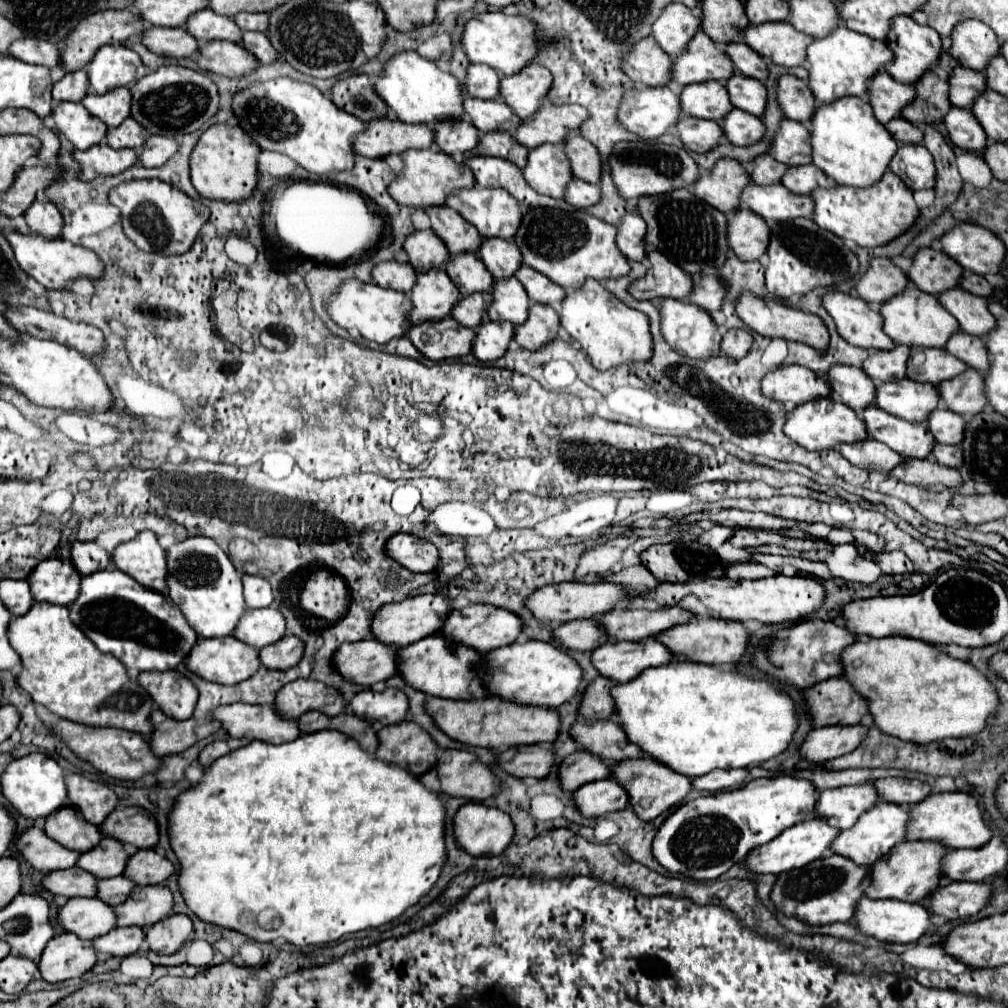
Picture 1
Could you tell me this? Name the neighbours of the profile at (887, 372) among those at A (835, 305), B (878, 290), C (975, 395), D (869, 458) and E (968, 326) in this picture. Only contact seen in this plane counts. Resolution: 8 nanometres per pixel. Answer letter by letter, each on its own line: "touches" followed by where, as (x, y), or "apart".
A: touches (882, 349)
B: apart
C: apart
D: apart
E: apart

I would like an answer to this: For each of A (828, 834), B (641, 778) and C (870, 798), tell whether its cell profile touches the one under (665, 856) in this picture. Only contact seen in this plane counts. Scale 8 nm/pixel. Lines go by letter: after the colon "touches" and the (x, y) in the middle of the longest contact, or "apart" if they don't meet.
A: touches (776, 835)
B: touches (673, 808)
C: touches (814, 804)

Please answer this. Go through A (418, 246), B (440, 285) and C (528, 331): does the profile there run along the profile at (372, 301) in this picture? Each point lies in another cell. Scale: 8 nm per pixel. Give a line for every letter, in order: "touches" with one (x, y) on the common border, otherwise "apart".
A: apart
B: touches (409, 310)
C: apart

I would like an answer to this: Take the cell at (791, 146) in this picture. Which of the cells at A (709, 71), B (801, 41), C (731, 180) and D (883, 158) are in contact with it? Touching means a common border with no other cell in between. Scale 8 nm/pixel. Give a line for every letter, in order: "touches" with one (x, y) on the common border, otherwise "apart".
A: apart
B: apart
C: apart
D: touches (809, 144)

